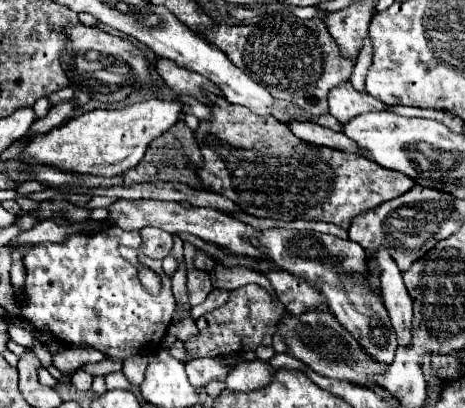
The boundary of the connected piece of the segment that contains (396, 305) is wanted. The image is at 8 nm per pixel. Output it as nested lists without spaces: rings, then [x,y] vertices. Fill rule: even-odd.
[[[378,249],[378,253],[374,253],[374,259],[382,267],[382,275],[380,275],[382,299],[388,309],[388,315],[392,319],[398,345],[410,345],[412,301],[404,287],[402,273],[386,249]]]

